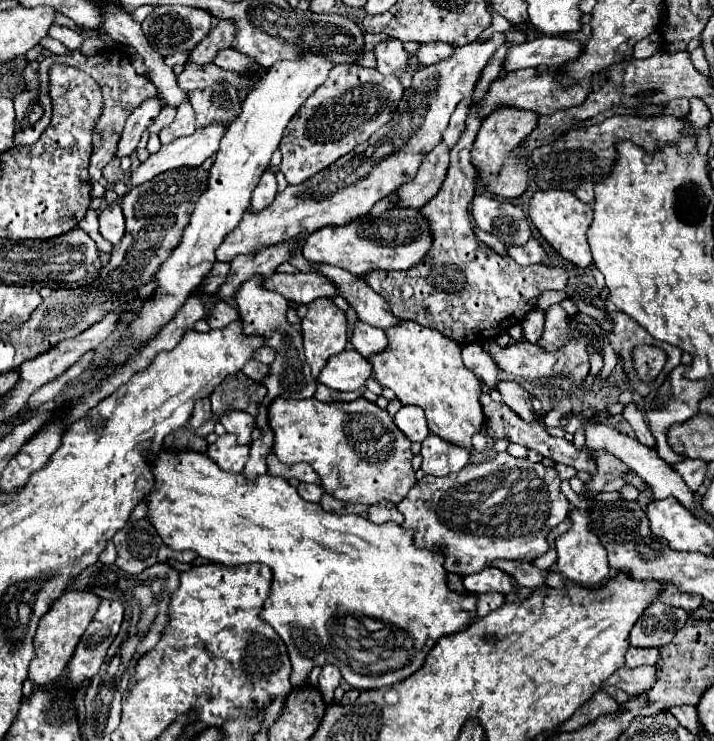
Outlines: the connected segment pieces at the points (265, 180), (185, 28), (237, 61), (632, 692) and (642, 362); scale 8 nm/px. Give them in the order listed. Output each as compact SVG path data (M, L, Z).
M265 171L259 185L255 187L253 191L253 201L251 201L251 207L249 211L261 211L265 209L267 205L271 205L273 197L277 193L277 179L275 179L275 173L273 171Z
M183 5L155 7L155 11L141 23L149 45L163 57L175 55L177 51L195 49L195 45L207 37L207 33L211 31L211 25L213 25L213 17L209 13L203 13L203 9L191 9Z
M221 49L213 63L225 71L237 71L237 73L257 73L259 77L263 75L263 71L267 71L265 67L261 67L259 63L251 61L251 57L243 57L243 53L235 51L235 49Z
M643 665L643 667L635 667L635 669L629 669L629 667L617 669L605 681L605 687L613 685L613 687L623 689L629 697L635 697L635 695L647 693L649 685L653 685L653 683L655 683L655 667Z
M643 345L633 351L633 359L635 359L635 369L637 369L639 377L643 381L653 381L661 373L661 369L667 361L667 355L659 347Z

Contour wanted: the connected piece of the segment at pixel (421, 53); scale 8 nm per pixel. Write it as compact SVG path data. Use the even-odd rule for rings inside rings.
M427 43L421 45L417 51L417 59L421 65L435 65L443 57L449 57L456 47L452 45L443 45L443 43Z

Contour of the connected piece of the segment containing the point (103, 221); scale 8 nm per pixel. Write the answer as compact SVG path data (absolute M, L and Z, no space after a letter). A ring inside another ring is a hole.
M111 203L99 211L99 231L113 245L125 235L125 219L119 203Z

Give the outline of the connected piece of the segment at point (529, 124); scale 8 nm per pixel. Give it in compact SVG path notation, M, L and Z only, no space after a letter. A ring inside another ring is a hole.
M497 109L497 113L491 113L491 117L487 117L481 123L475 145L471 149L471 163L475 165L477 177L481 179L483 187L489 193L499 195L503 199L517 199L529 189L529 175L527 175L529 159L515 155L513 151L531 135L535 127L537 127L537 115L521 109Z

